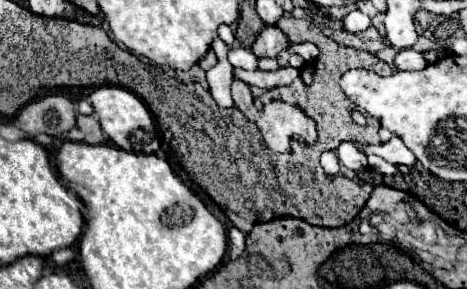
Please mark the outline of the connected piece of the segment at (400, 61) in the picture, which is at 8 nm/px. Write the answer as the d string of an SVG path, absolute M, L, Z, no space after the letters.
M413 47L411 49L401 49L395 57L395 67L403 69L403 71L417 71L417 69L423 69L425 65L427 65L425 53L415 51Z

